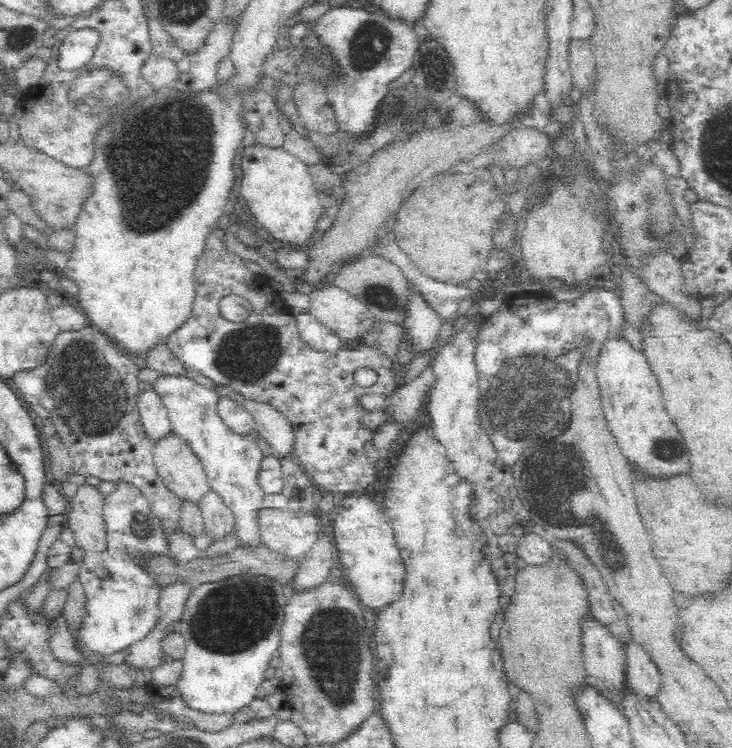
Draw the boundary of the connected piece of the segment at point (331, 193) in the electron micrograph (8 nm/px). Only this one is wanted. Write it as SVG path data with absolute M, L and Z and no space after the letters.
M326 163L306 165L305 169L324 207L336 207L343 203L346 197L343 182L330 173Z

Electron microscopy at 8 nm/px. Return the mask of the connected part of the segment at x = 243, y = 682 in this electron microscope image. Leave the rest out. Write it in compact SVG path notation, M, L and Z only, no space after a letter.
M240 575L231 580L196 586L187 603L179 631L186 642L181 660L182 672L175 684L175 693L181 702L191 710L208 716L233 715L249 707L257 698L258 687L265 678L269 661L277 653L277 644L280 643L278 632L284 620L286 601L285 590L280 589L279 584L255 576Z

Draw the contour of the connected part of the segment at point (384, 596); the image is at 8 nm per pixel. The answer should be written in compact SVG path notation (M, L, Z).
M341 496L333 512L333 540L343 580L355 594L360 606L380 614L380 608L400 600L404 592L404 564L396 546L394 530L382 510L366 496Z

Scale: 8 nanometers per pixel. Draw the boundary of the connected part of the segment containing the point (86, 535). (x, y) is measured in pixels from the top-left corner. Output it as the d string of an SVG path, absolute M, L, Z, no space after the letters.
M86 483L78 488L64 512L66 528L72 533L75 545L84 553L108 550L102 505L103 497L98 489Z

